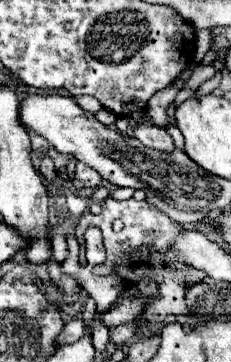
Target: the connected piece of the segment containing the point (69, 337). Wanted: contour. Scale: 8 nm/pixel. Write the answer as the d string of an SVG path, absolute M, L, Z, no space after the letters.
M72 318L72 320L68 320L64 324L62 332L56 336L56 344L58 346L62 346L62 344L74 344L74 342L78 342L84 336L86 330L88 330L88 326L86 326L86 322L82 318Z

